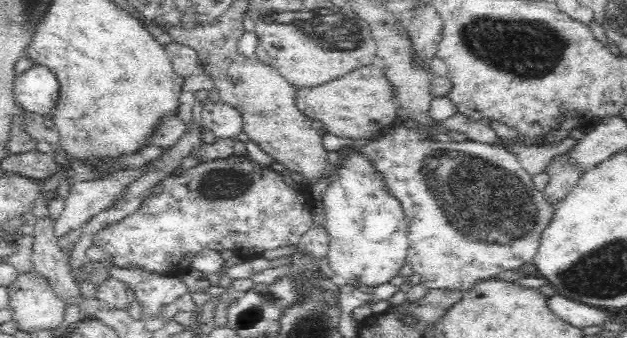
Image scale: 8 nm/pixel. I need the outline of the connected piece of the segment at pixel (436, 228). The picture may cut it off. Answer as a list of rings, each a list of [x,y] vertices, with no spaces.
[[[392,127],[381,131],[379,135],[376,135],[373,139],[367,139],[367,141],[361,149],[343,149],[339,151],[329,152],[327,155],[327,168],[324,170],[322,179],[317,182],[310,183],[308,185],[311,197],[315,198],[315,202],[322,200],[325,191],[331,177],[335,177],[339,173],[340,169],[343,169],[343,165],[346,161],[351,159],[351,155],[357,157],[363,157],[365,161],[369,161],[372,164],[372,168],[380,174],[381,181],[383,181],[383,188],[386,189],[387,194],[393,197],[402,206],[405,215],[405,221],[408,229],[409,249],[407,252],[406,263],[412,268],[414,275],[410,276],[406,280],[411,285],[423,284],[429,290],[457,290],[466,294],[475,285],[479,285],[481,281],[488,281],[495,279],[495,277],[504,271],[512,269],[519,269],[524,264],[533,263],[533,257],[537,253],[539,247],[539,237],[543,230],[549,225],[551,218],[554,215],[554,207],[547,204],[544,196],[540,191],[536,189],[532,182],[532,177],[522,169],[519,161],[516,159],[516,155],[509,152],[508,149],[499,145],[488,145],[485,143],[478,143],[477,141],[461,140],[460,142],[452,142],[451,140],[445,141],[433,141],[429,137],[423,136],[423,133],[415,128],[408,127]]]

